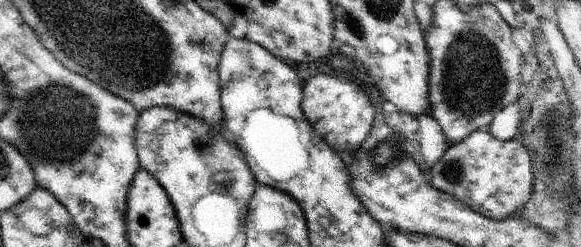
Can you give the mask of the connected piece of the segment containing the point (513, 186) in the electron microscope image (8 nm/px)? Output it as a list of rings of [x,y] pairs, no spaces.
[[[477,129],[449,150],[430,168],[429,183],[455,196],[476,213],[491,220],[505,220],[520,211],[531,198],[534,173],[531,156],[515,139],[499,140],[487,129]]]

